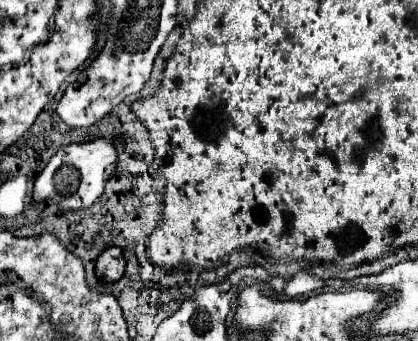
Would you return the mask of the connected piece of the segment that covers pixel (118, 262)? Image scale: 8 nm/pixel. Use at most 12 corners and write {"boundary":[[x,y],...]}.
{"boundary":[[107,248],[97,258],[97,278],[117,282],[125,272],[121,248]]}

